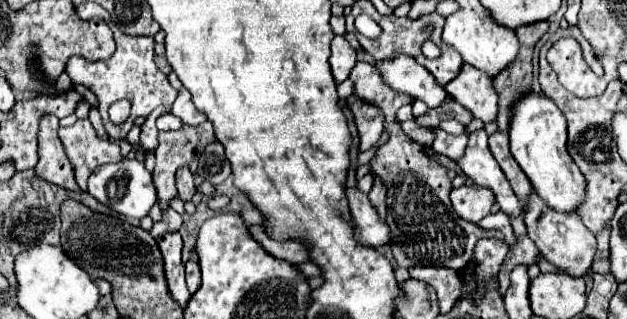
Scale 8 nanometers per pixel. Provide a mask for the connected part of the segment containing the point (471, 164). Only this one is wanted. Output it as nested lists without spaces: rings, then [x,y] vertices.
[[[483,129],[469,135],[469,145],[465,149],[465,155],[455,163],[463,169],[463,173],[469,179],[473,179],[477,185],[489,187],[495,193],[503,213],[507,213],[509,217],[521,215],[521,201],[515,197],[499,163],[493,159],[491,149],[487,145],[487,135]]]

